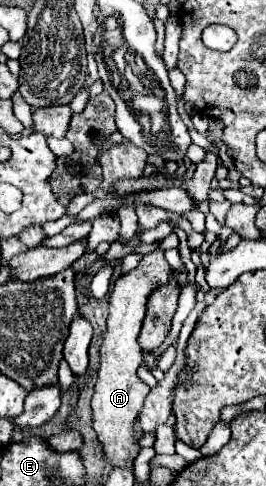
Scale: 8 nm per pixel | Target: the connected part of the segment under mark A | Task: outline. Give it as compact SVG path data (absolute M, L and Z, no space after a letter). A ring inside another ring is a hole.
M171 233L169 237L161 241L161 245L155 251L143 255L143 259L139 261L135 269L121 275L113 283L113 289L109 295L107 333L101 345L101 367L97 373L91 409L93 409L93 429L97 431L99 441L103 443L105 455L113 467L131 465L133 457L137 457L139 453L139 445L133 439L133 427L143 407L143 401L149 393L149 385L145 385L137 375L137 369L143 361L143 351L137 343L137 337L139 337L141 323L145 317L145 305L151 293L155 291L155 287L165 285L173 273L163 253L167 249L177 249L177 247L179 247L179 237Z

